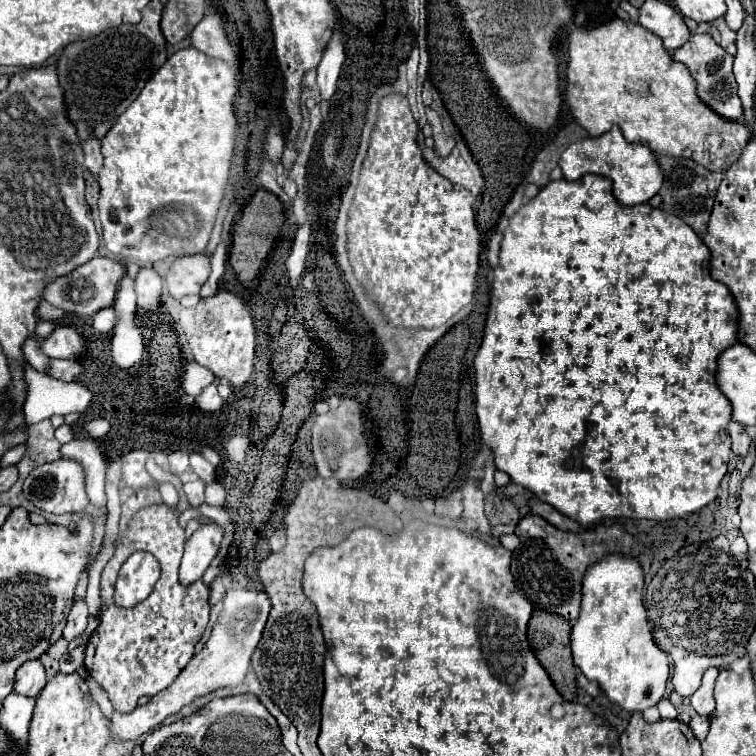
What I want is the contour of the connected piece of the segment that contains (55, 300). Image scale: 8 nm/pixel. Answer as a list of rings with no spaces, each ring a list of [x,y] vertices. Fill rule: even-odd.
[[[95,257],[89,263],[77,267],[75,271],[71,271],[69,275],[49,283],[49,287],[45,287],[45,291],[41,295],[47,303],[51,303],[51,305],[55,305],[55,307],[59,307],[67,313],[95,315],[99,309],[105,309],[105,307],[113,305],[119,279],[123,275],[125,275],[125,267],[119,261],[107,259],[107,257]]]

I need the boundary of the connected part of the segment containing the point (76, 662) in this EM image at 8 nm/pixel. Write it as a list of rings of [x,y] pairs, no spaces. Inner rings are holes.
[[[75,647],[71,651],[67,651],[61,659],[59,659],[59,665],[61,665],[61,671],[63,673],[73,673],[77,671],[81,665],[83,665],[83,651],[81,647]]]

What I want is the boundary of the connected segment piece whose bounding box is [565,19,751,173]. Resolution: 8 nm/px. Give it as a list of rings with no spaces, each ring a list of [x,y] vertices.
[[[613,19],[593,29],[573,29],[569,35],[569,63],[567,63],[567,103],[575,121],[591,135],[603,135],[617,125],[627,141],[645,141],[653,153],[687,157],[707,167],[709,171],[727,171],[743,147],[751,139],[751,133],[741,123],[721,119],[709,107],[705,107],[695,95],[695,83],[685,65],[673,63],[671,55],[663,49],[661,39],[645,27]]]

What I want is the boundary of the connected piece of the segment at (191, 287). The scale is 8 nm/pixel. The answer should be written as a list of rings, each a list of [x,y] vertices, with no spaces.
[[[187,255],[173,261],[167,273],[167,287],[175,299],[199,293],[211,273],[211,259],[207,255]]]

